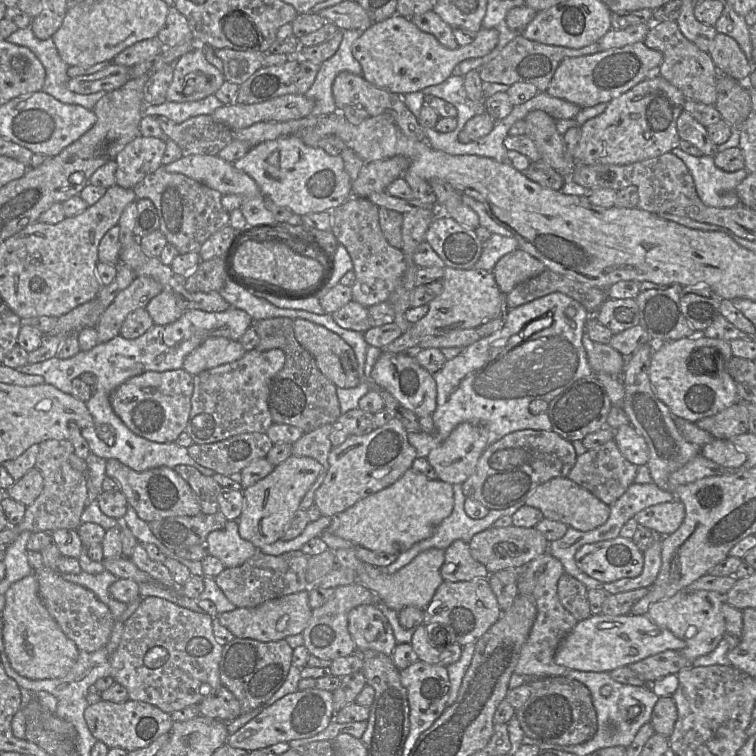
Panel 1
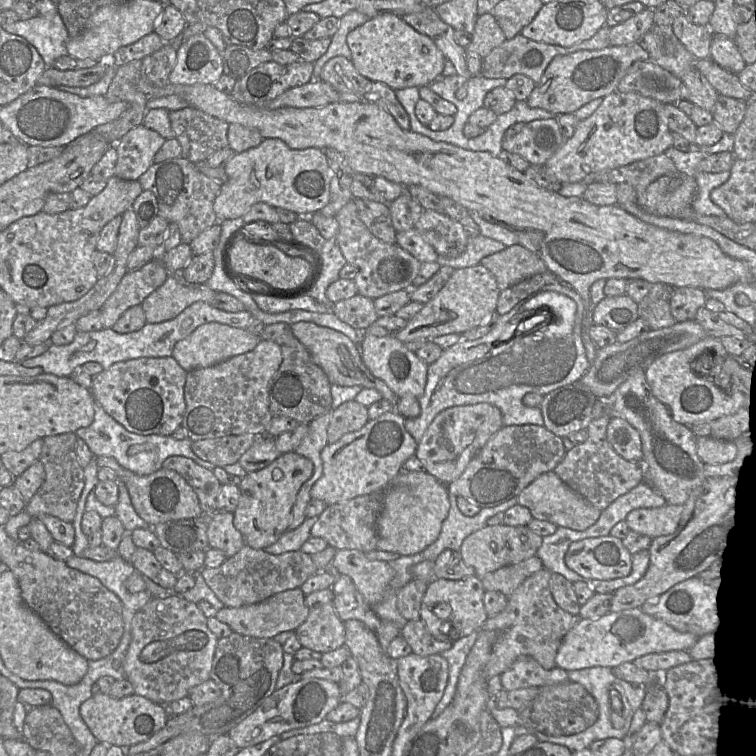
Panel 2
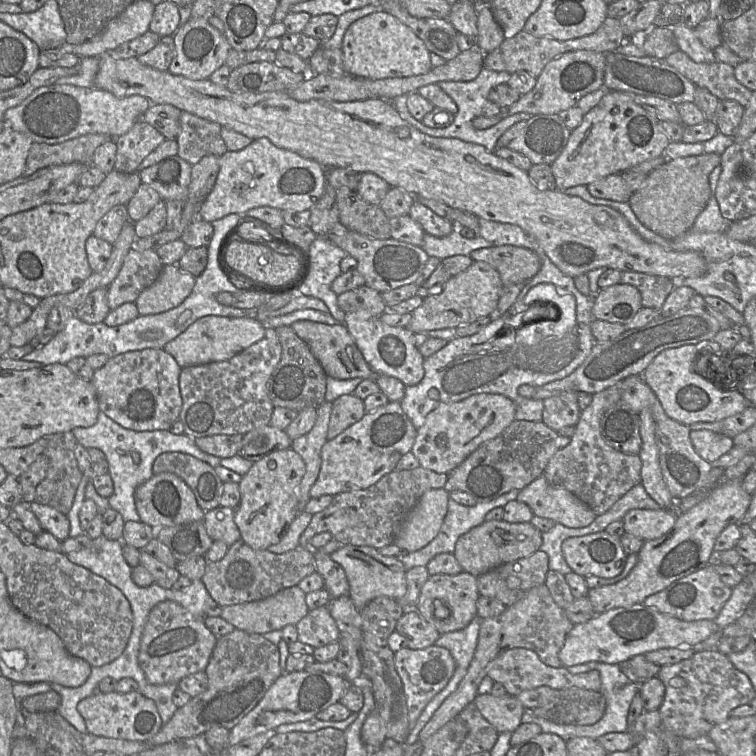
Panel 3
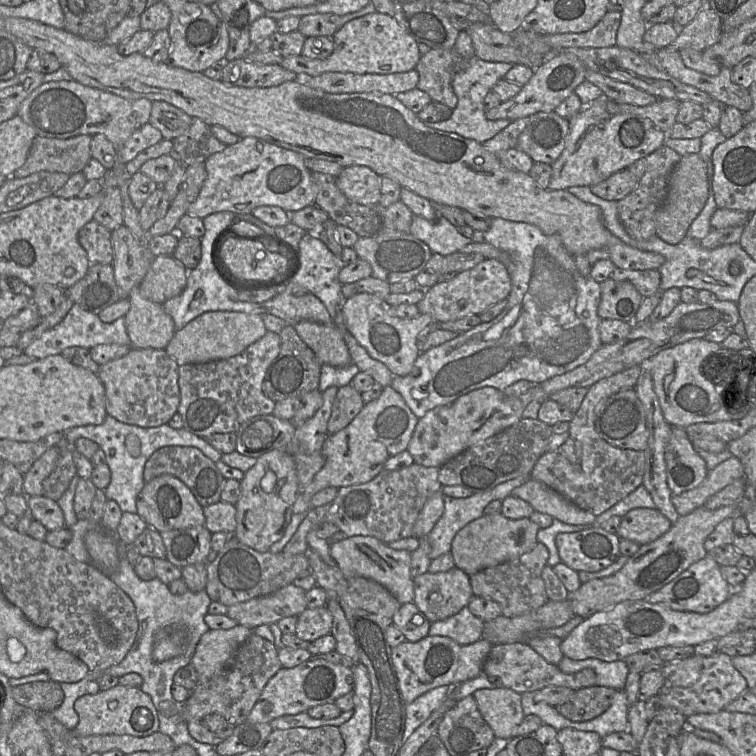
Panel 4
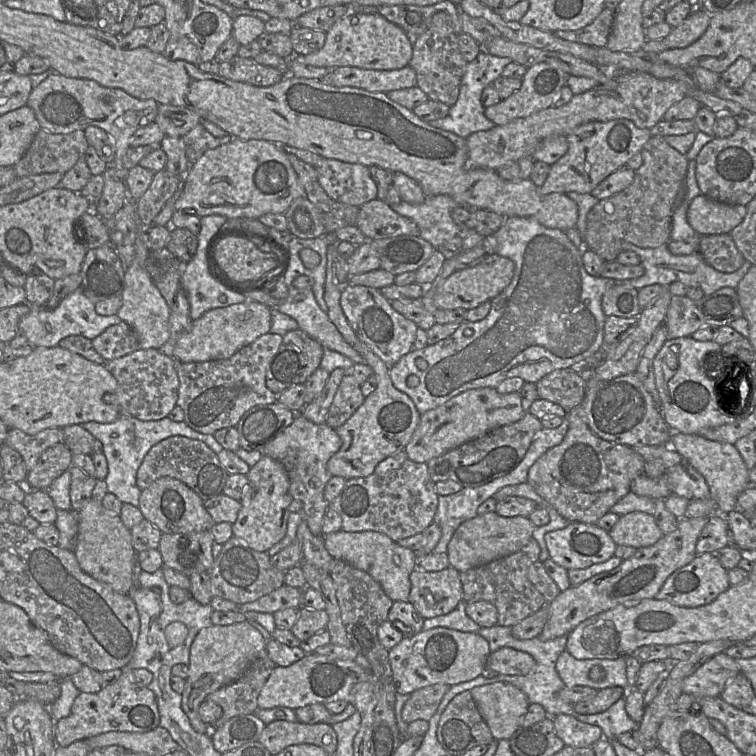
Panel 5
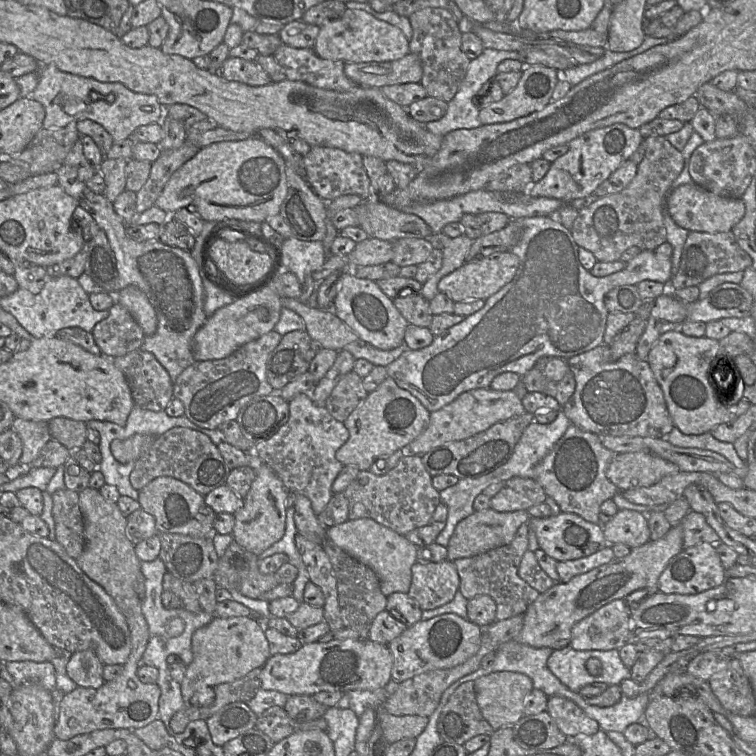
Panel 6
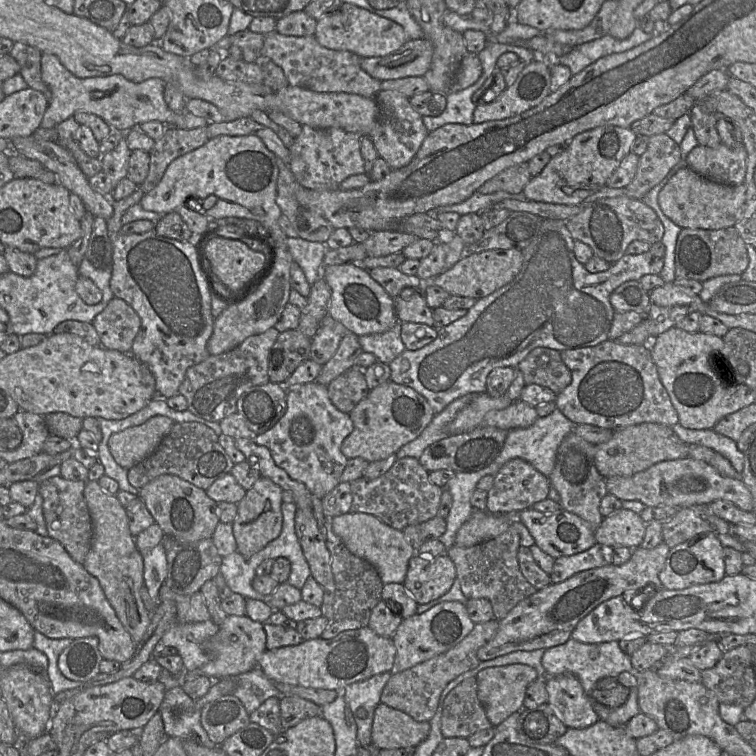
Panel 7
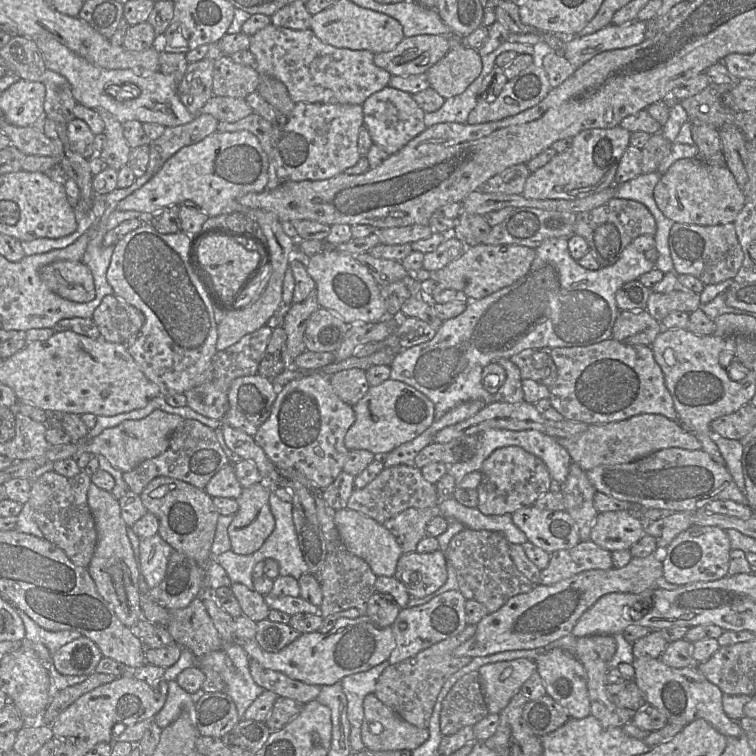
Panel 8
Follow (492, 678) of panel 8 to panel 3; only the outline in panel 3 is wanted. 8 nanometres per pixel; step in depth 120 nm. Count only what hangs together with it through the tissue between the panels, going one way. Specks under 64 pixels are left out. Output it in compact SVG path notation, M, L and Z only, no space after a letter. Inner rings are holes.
M490 693L478 694L473 702L482 716L499 733L513 733L523 722L525 708L515 696L506 694L496 697Z

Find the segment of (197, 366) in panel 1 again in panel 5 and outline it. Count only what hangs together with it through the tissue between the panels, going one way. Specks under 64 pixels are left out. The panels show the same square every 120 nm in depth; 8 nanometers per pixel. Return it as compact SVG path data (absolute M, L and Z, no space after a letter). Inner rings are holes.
M246 300L243 303L215 308L192 322L190 330L178 339L173 357L179 363L228 359L259 336L270 332L270 327L271 308L262 303Z

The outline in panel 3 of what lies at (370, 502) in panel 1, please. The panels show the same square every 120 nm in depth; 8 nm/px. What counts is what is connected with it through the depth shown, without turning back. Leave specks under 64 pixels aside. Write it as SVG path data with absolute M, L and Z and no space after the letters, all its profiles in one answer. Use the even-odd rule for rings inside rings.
M445 488L427 490L401 523L393 544L404 552L414 552L429 544L438 534L444 521L449 497Z

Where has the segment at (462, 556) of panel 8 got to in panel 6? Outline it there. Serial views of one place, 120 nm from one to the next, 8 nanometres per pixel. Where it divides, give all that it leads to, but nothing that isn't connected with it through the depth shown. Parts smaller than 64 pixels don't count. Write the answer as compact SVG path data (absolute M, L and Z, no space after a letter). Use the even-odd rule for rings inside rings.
M527 523L522 524L511 544L473 557L453 561L460 578L459 590L462 595L467 600L482 595L491 597L496 604L496 620L498 621L523 615L540 594L521 579L518 574L521 557L528 550L528 530L529 525Z

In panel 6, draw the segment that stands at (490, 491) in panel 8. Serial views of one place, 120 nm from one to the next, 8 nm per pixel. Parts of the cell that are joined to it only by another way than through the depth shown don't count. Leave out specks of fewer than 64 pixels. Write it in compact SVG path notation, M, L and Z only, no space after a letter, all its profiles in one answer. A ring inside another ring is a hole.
M513 477L504 482L502 489L490 498L490 508L498 512L527 511L545 503L547 495L533 478Z

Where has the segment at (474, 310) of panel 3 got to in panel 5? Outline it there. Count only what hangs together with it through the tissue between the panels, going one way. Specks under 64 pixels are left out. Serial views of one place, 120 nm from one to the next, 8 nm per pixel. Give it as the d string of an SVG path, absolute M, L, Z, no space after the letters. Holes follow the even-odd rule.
M494 254L480 264L457 270L447 277L438 287L434 296L434 304L437 309L469 310L478 307L480 304L491 301L504 291L511 283L515 271L515 264L506 257Z

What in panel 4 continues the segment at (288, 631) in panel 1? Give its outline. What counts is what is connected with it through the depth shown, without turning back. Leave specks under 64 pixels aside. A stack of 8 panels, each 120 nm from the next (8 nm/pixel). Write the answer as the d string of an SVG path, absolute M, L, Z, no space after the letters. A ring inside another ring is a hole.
M291 583L270 595L233 604L226 615L250 629L270 625L285 617L298 617L307 608L305 593Z

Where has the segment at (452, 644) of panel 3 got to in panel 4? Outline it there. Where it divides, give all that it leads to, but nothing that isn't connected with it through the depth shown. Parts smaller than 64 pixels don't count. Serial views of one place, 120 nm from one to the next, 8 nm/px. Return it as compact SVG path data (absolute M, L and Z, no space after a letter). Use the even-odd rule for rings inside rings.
M467 607L444 620L431 623L430 636L445 636L460 645L469 645L482 638L484 622ZM452 686L434 688L406 705L405 730L402 744L429 718L432 712L441 705L448 697L451 688Z

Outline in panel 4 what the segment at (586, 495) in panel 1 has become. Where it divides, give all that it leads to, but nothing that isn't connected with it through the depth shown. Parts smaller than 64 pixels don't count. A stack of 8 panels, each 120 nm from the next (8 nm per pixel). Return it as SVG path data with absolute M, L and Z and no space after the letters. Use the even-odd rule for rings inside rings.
M530 478L512 490L510 496L526 501L535 512L548 514L566 524L591 525L596 519L544 483Z

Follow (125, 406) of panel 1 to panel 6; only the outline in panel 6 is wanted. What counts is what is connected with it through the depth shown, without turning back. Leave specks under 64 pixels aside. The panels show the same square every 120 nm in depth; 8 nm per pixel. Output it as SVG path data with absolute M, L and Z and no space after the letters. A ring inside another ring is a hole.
M137 349L113 362L124 374L135 406L164 411L174 398L174 383L152 353Z

